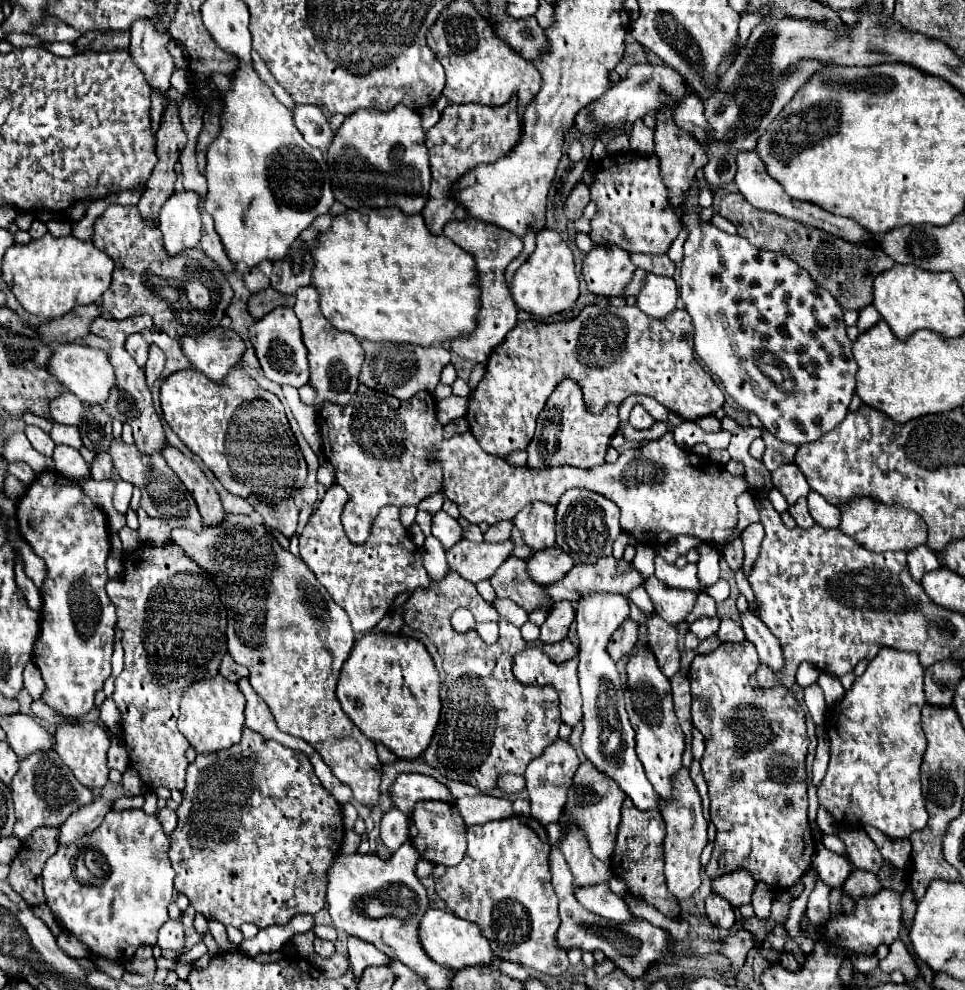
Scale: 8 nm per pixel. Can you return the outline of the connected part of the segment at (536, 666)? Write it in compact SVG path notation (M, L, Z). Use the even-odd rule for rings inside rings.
M525 649L521 651L519 655L513 657L513 671L515 671L515 677L523 683L531 683L531 685L551 685L555 687L555 691L559 693L559 709L561 709L561 719L575 727L581 717L583 717L583 711L581 711L581 693L579 693L578 682L578 657L573 657L565 663L553 663L549 659L546 653L543 653L541 649ZM531 679L531 681L529 681Z

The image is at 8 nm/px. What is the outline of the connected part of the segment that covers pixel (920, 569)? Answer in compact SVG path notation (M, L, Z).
M923 545L923 547L917 547L915 551L911 551L911 555L907 555L907 565L909 565L911 577L919 583L925 573L939 567L939 561L937 561L937 555L929 547Z

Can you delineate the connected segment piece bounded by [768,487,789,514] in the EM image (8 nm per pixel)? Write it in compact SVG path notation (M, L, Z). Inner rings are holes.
M773 487L770 490L768 499L772 503L775 510L780 514L789 510L789 504L777 488Z

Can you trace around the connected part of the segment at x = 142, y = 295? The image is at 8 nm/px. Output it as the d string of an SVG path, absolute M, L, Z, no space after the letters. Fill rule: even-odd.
M111 205L97 221L95 221L95 235L93 235L95 247L103 247L105 253L115 261L113 271L113 283L109 291L103 295L103 309L109 311L115 319L135 317L135 315L151 315L157 329L165 331L173 339L181 339L185 335L203 335L209 329L217 327L221 317L225 315L225 309L233 297L233 289L229 287L223 271L219 265L215 265L207 255L203 255L201 247L195 247L193 251L183 251L183 255L175 255L171 259L163 251L163 239L159 235L157 223L147 223L141 219L137 207L119 207Z

